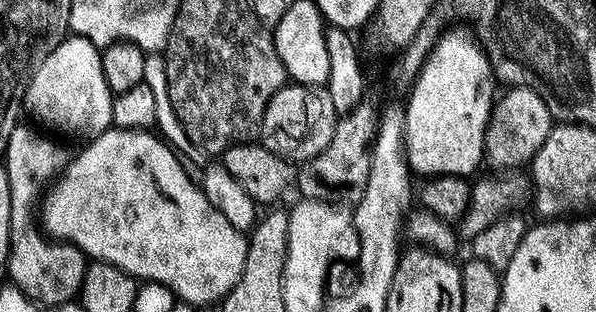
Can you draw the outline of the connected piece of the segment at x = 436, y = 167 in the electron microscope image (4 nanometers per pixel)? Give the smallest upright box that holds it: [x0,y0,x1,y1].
[403,28,483,178]

